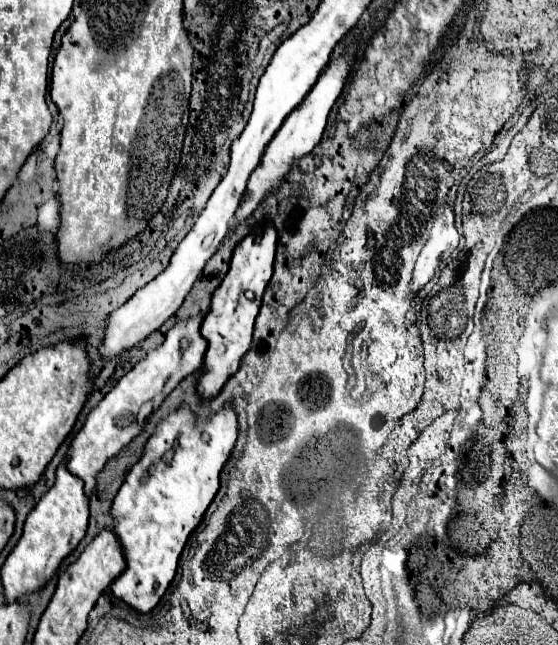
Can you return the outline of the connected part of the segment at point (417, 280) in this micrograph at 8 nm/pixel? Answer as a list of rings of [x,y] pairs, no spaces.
[[[449,206],[441,208],[441,214],[437,214],[435,224],[431,228],[431,238],[425,244],[423,252],[419,254],[419,260],[415,264],[413,280],[411,280],[411,292],[419,292],[433,276],[437,266],[443,262],[443,258],[451,256],[451,252],[459,244],[459,234],[453,224],[453,212]]]

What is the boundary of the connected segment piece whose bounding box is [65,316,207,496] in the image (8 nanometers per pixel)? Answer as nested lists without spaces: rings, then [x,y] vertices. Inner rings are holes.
[[[197,316],[197,318],[185,320],[185,322],[179,322],[177,326],[173,326],[167,332],[165,342],[159,348],[151,350],[141,362],[137,362],[135,368],[129,370],[117,382],[117,386],[97,404],[97,408],[93,408],[89,412],[83,428],[71,440],[67,460],[65,460],[67,470],[85,482],[87,496],[93,494],[95,484],[97,484],[97,474],[103,470],[107,460],[117,456],[121,452],[121,448],[127,446],[141,432],[141,428],[137,426],[137,412],[139,412],[141,404],[151,400],[153,406],[159,408],[161,402],[171,394],[171,390],[185,376],[193,374],[201,368],[203,356],[207,350],[207,342],[199,332],[201,320],[203,318]]]

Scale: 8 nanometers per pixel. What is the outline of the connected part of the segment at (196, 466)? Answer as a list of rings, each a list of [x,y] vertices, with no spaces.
[[[227,404],[223,410],[219,410],[215,416],[211,416],[205,422],[197,422],[189,406],[181,406],[169,418],[165,418],[155,434],[149,438],[145,452],[141,460],[129,470],[123,486],[119,488],[117,496],[113,498],[111,516],[113,516],[113,532],[119,538],[119,544],[125,554],[127,568],[123,574],[111,584],[111,594],[137,612],[149,612],[157,606],[165,590],[169,588],[171,580],[177,572],[179,554],[189,538],[189,534],[197,528],[201,522],[207,506],[215,498],[219,490],[219,472],[225,466],[225,462],[231,456],[231,450],[237,440],[237,416],[231,404]]]

